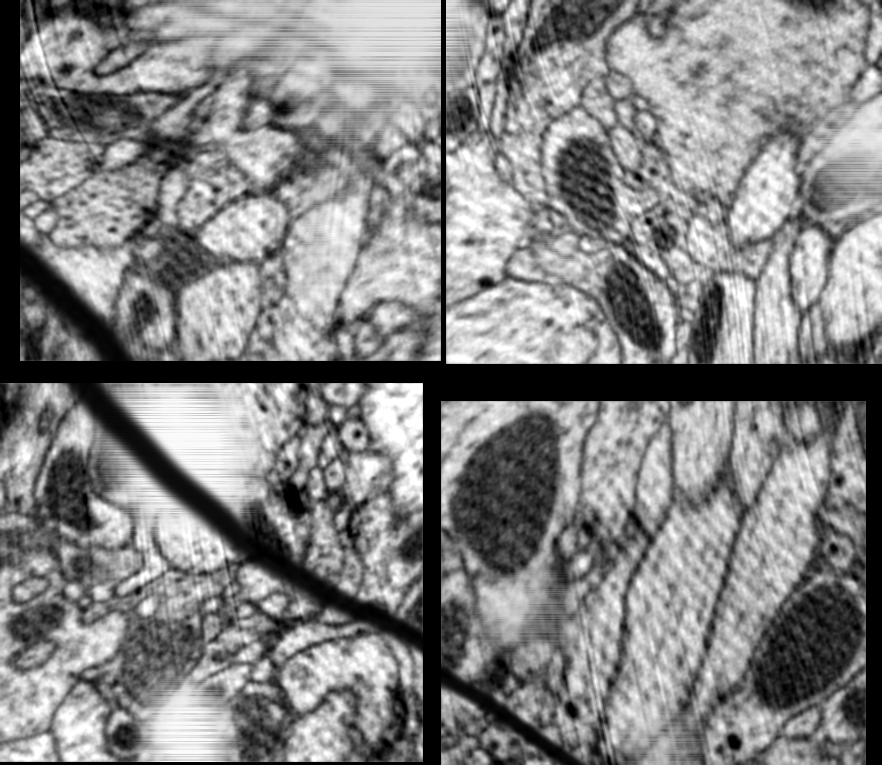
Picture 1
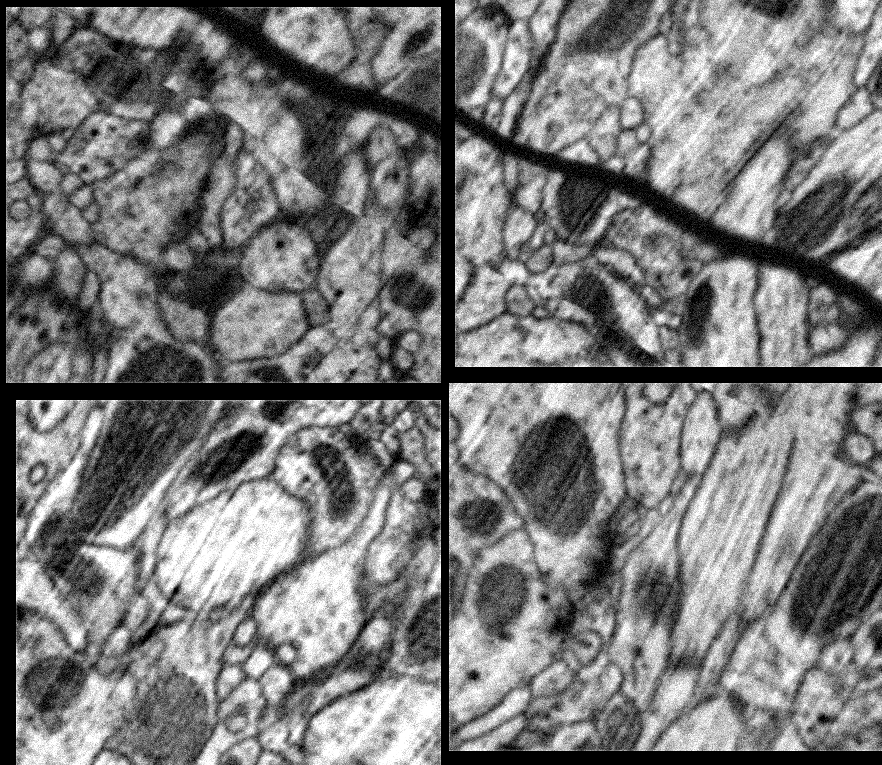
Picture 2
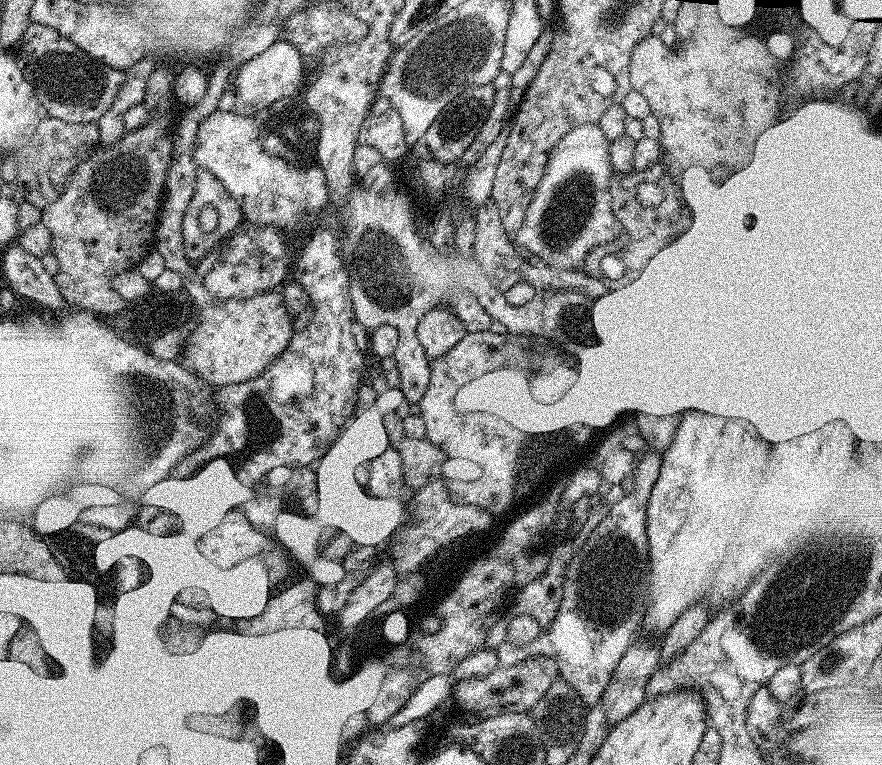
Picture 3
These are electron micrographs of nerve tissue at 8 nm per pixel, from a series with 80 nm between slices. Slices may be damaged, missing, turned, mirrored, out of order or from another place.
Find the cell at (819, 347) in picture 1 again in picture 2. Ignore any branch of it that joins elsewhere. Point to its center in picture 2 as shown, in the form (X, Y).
(823, 309)

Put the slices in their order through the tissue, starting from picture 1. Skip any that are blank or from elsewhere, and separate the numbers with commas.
1, 2, 3

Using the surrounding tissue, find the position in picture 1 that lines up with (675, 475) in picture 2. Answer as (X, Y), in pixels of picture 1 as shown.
(630, 502)

